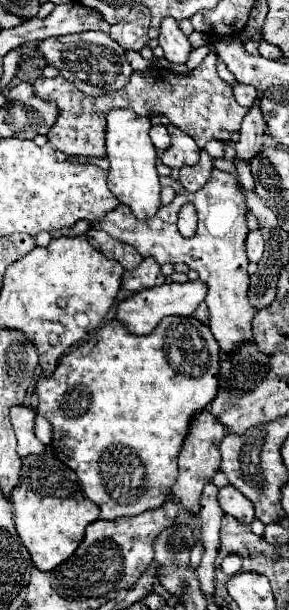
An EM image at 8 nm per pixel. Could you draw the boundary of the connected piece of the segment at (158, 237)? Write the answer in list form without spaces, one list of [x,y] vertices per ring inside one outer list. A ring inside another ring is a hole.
[[[215,168],[209,182],[199,192],[177,192],[173,202],[161,206],[151,220],[137,220],[129,206],[121,204],[109,212],[101,224],[95,224],[95,228],[101,228],[113,238],[133,246],[143,258],[155,258],[157,264],[185,262],[191,270],[195,270],[199,278],[209,286],[205,298],[209,306],[209,328],[227,356],[253,340],[251,320],[255,316],[255,308],[247,296],[249,260],[245,256],[245,236],[249,228],[245,224],[245,196],[241,194],[241,188],[231,174]],[[185,202],[193,202],[199,214],[199,228],[193,238],[183,238],[177,230],[177,212]]]

